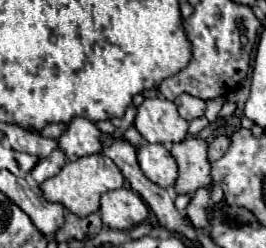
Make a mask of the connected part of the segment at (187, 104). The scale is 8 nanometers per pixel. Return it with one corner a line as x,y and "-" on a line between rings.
180,95
176,101
176,107
178,107
178,113
186,119
186,121
192,121
196,117
204,117
204,111
206,111
206,103
202,99
196,99
192,95

